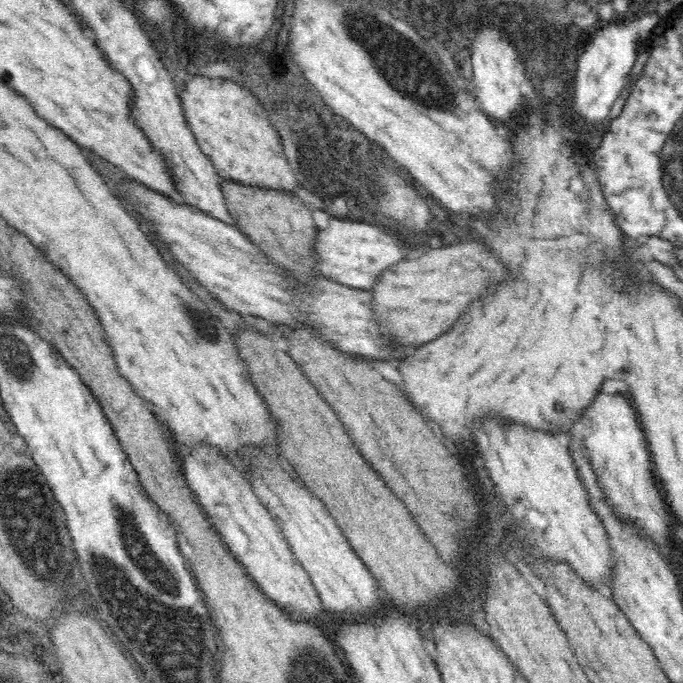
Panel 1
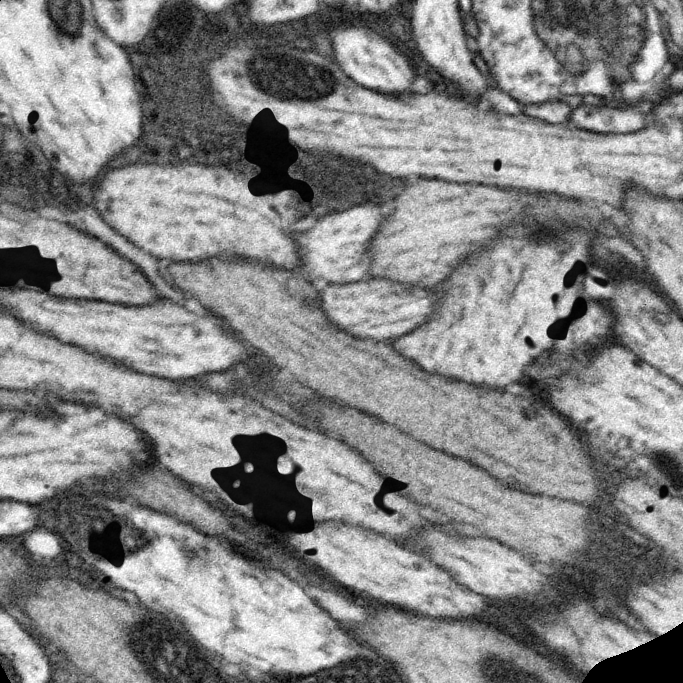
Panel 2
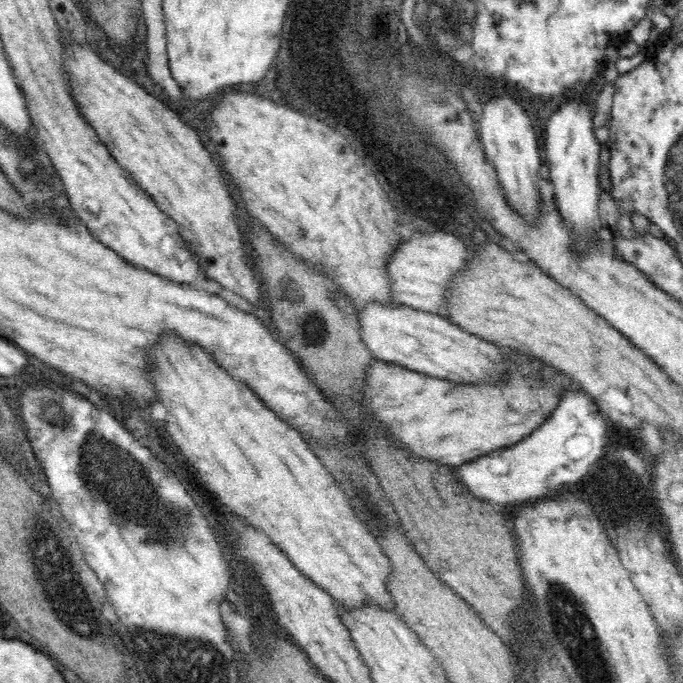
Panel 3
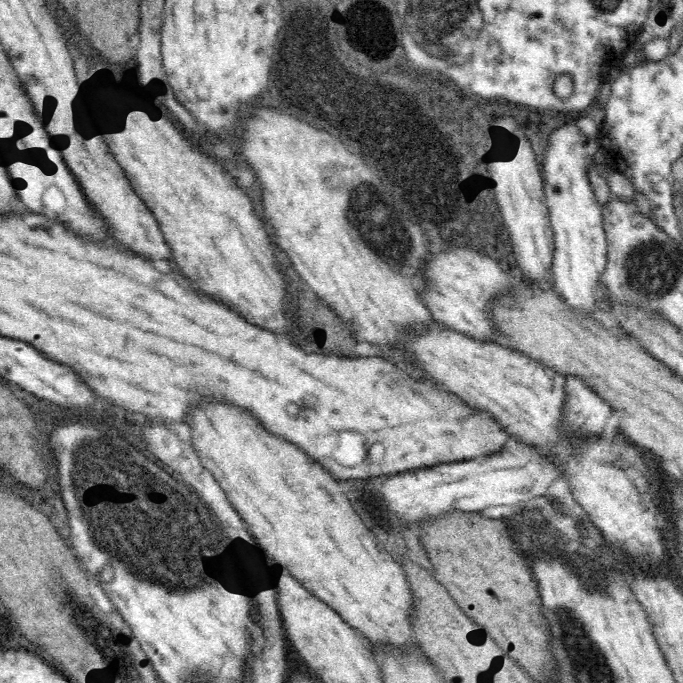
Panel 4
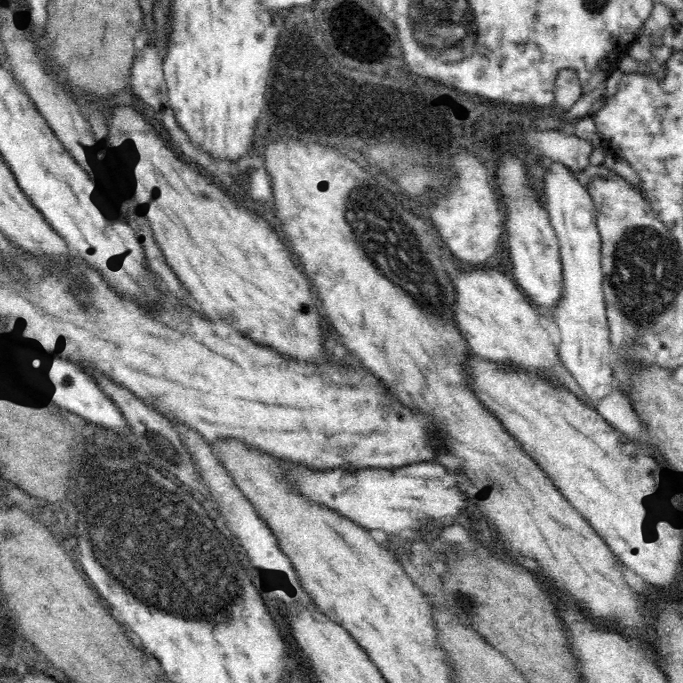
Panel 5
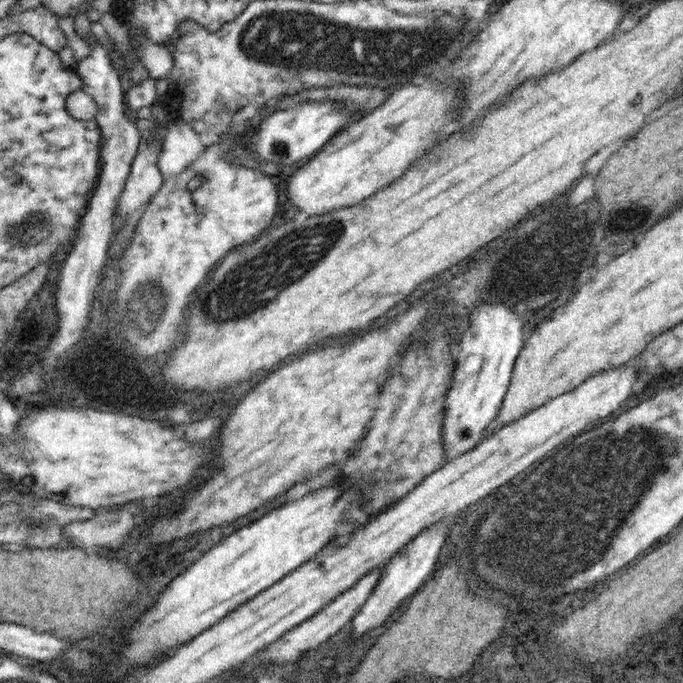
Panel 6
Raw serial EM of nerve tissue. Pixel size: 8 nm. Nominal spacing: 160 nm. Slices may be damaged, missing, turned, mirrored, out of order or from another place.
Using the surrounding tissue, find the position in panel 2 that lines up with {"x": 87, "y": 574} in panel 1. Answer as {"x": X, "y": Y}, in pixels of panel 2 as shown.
{"x": 230, "y": 668}

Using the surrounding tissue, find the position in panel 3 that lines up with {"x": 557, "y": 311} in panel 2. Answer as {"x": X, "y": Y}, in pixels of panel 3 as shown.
{"x": 545, "y": 419}

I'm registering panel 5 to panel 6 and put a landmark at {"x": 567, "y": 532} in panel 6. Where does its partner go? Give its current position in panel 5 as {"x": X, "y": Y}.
{"x": 160, "y": 574}

